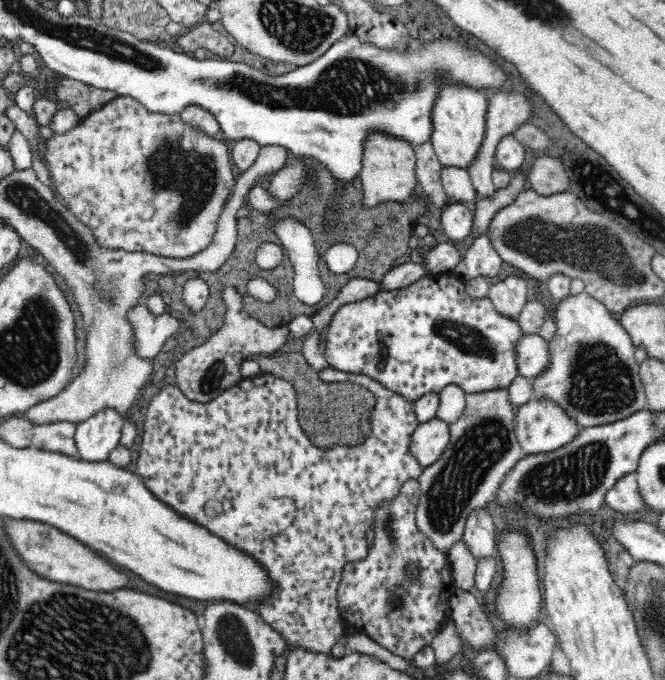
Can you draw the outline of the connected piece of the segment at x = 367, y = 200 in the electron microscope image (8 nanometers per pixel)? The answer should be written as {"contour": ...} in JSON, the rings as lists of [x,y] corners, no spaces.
{"contour":[[[380,135],[368,139],[368,150],[364,154],[364,170],[361,174],[362,204],[366,208],[378,208],[382,204],[408,206],[418,188],[417,164],[415,148],[406,142],[393,142],[392,138]]]}

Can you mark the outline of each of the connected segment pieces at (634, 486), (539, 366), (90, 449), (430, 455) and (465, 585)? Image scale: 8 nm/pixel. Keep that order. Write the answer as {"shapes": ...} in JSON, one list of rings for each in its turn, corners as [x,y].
{"shapes":[[[[637,473],[627,474],[616,481],[614,486],[605,493],[604,504],[618,513],[626,516],[640,510],[640,495],[638,495]]],[[[526,335],[518,345],[519,374],[536,380],[552,364],[549,342],[542,335]]],[[[104,409],[102,412],[95,414],[88,421],[76,425],[74,430],[74,445],[76,445],[76,458],[88,462],[107,461],[110,453],[119,445],[120,430],[123,426],[123,419],[112,409]]],[[[436,417],[416,428],[412,435],[411,451],[422,466],[429,467],[440,460],[451,441],[450,425]]],[[[458,538],[446,553],[450,574],[457,588],[468,591],[475,584],[475,554],[463,538]]]]}

